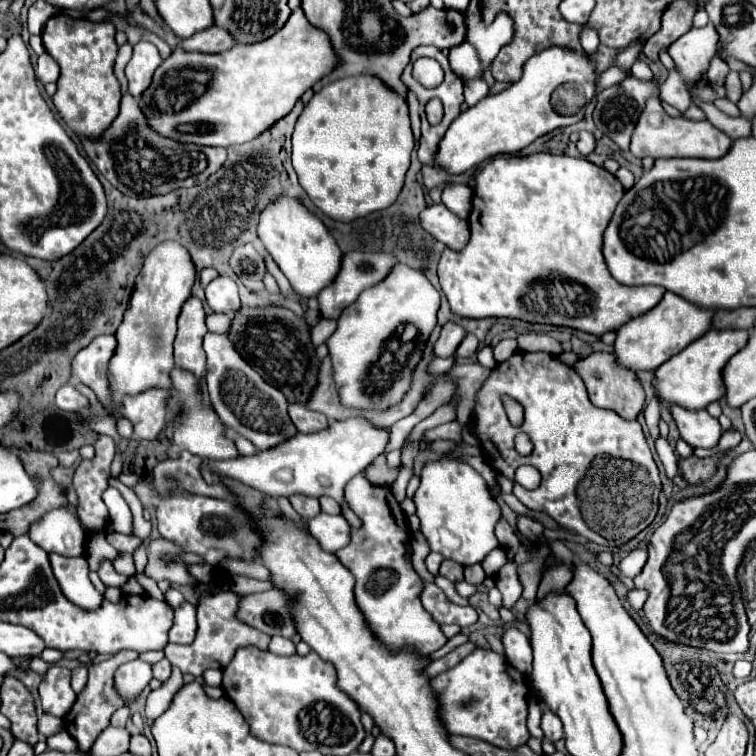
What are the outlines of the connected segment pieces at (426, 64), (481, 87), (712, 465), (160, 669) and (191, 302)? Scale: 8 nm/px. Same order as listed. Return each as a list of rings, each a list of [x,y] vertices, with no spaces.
[[[424,57],[414,63],[414,77],[426,87],[436,87],[444,79],[444,71],[436,59]]]
[[[482,77],[474,79],[474,81],[466,81],[466,85],[464,85],[464,97],[466,97],[466,103],[470,107],[476,105],[478,101],[482,101],[486,95],[488,95],[488,85],[486,85],[486,81]]]
[[[696,455],[688,457],[688,459],[680,459],[678,461],[678,467],[680,467],[680,473],[684,475],[684,479],[688,483],[698,483],[702,479],[708,479],[714,469],[716,469],[716,461],[718,461],[720,455],[716,457],[708,457],[708,459],[698,459]]]
[[[162,659],[162,661],[158,661],[158,663],[152,665],[152,671],[154,671],[154,677],[156,677],[158,681],[166,681],[166,679],[170,677],[172,667],[170,667],[170,663],[168,663],[166,659]]]
[[[190,297],[178,317],[178,333],[174,341],[176,367],[190,371],[198,379],[198,385],[202,385],[206,375],[206,353],[202,349],[202,339],[208,329],[204,325],[204,315],[202,301]]]

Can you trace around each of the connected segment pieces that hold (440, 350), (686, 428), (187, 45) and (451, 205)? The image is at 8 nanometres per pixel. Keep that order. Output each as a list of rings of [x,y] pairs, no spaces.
[[[446,323],[446,325],[442,327],[440,339],[436,341],[436,347],[434,347],[436,357],[454,355],[454,351],[458,349],[458,345],[462,343],[464,337],[466,337],[466,331],[464,331],[458,323]]]
[[[672,407],[672,417],[678,425],[680,437],[690,447],[712,449],[722,437],[718,419],[710,417],[708,411],[686,411],[682,407]]]
[[[216,25],[192,35],[190,39],[180,41],[178,45],[184,51],[198,51],[198,53],[222,53],[234,47],[234,39],[224,29],[218,29]]]
[[[450,183],[442,193],[442,203],[460,219],[468,219],[472,209],[472,189],[464,183]]]

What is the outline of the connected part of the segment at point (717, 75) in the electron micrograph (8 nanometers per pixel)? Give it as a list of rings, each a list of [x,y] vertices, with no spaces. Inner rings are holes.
[[[714,57],[712,59],[712,63],[710,63],[710,69],[708,69],[708,73],[706,73],[706,79],[708,79],[708,83],[724,83],[724,77],[726,77],[726,73],[728,73],[730,69],[728,69],[728,65],[720,59],[720,57]]]

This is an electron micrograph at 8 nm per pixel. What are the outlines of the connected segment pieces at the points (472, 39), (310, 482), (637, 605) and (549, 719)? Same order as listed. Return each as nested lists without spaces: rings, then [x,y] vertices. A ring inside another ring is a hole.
[[[466,13],[466,41],[478,49],[484,67],[492,63],[492,59],[498,55],[502,45],[508,45],[512,33],[514,33],[514,25],[508,13],[498,13],[492,25],[484,25],[480,15]]]
[[[364,419],[332,421],[330,427],[320,433],[310,433],[310,435],[296,433],[288,441],[264,451],[256,451],[254,455],[248,457],[240,455],[234,459],[212,461],[208,469],[216,477],[228,477],[240,481],[246,487],[252,487],[272,497],[292,497],[296,493],[308,497],[322,497],[322,495],[334,497],[346,511],[346,521],[352,527],[360,529],[362,521],[354,515],[354,511],[346,503],[344,487],[352,477],[356,477],[356,473],[362,473],[372,463],[372,459],[384,451],[386,443],[388,443],[388,433],[368,425]]]
[[[632,589],[630,593],[628,593],[628,603],[630,603],[630,607],[634,609],[634,611],[640,611],[642,609],[642,605],[644,605],[644,601],[646,601],[646,593],[644,591],[636,591],[636,589]]]
[[[548,707],[542,713],[542,731],[544,731],[544,737],[552,743],[556,743],[562,737],[562,721]]]

